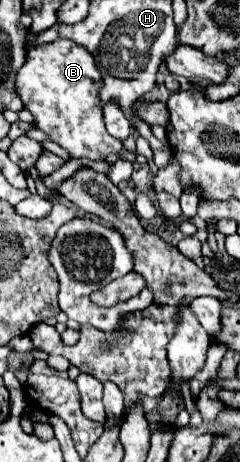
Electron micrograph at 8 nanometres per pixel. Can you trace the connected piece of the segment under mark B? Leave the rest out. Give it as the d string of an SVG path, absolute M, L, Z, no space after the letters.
M56 40L52 44L42 44L42 46L32 46L32 48L28 46L26 62L20 68L18 78L16 78L16 90L18 90L20 98L24 100L26 108L34 114L36 126L40 130L44 130L56 144L66 148L72 154L72 158L104 160L108 154L118 154L120 160L136 162L136 154L126 152L122 142L112 138L104 128L102 106L100 106L100 100L98 100L98 90L100 90L102 84L104 82L102 82L100 72L94 64L94 58L88 54L86 48L80 48L72 40Z

